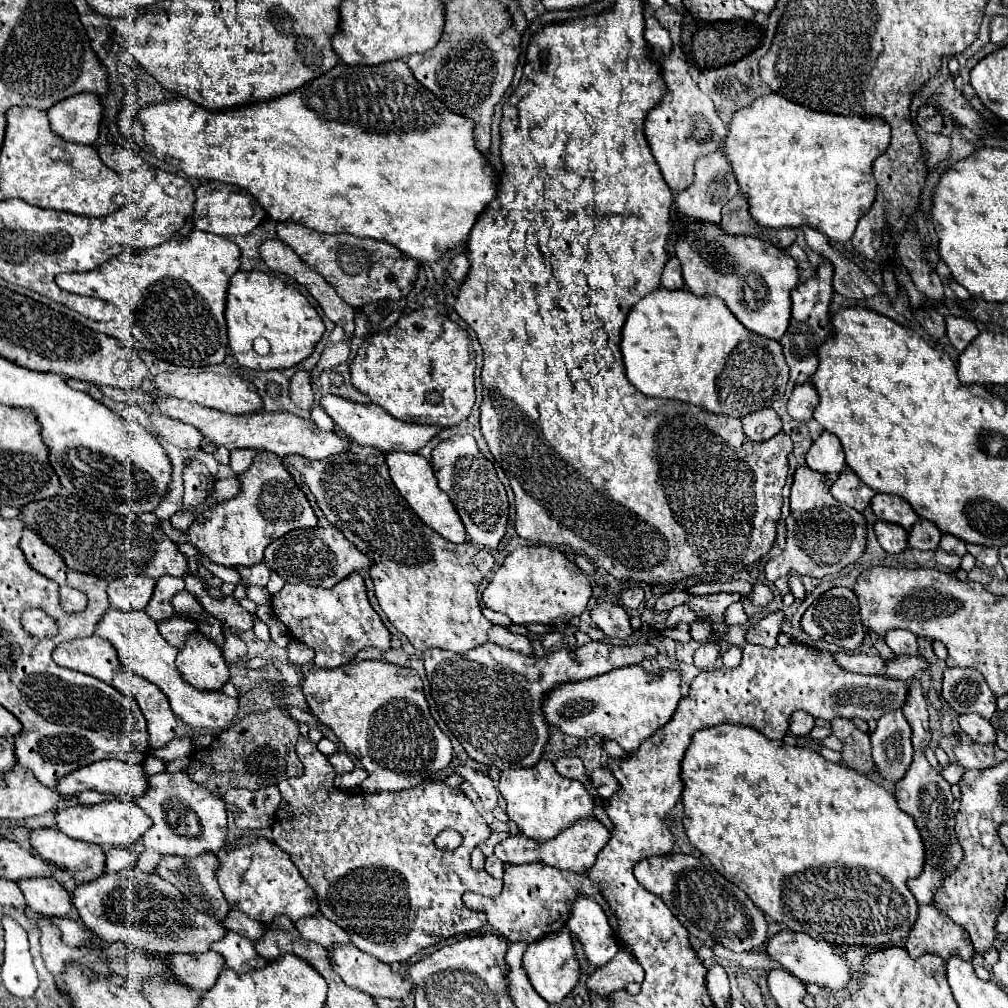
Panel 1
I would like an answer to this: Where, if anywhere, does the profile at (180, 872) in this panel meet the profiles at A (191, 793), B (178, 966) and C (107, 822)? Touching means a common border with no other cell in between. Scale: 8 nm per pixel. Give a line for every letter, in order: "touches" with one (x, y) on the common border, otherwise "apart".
A: touches (190, 856)
B: apart
C: apart

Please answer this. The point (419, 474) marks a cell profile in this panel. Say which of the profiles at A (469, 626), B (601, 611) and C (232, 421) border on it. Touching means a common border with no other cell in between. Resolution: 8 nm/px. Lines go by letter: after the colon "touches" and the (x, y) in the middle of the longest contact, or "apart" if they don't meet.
A: touches (413, 509)
B: apart
C: apart

